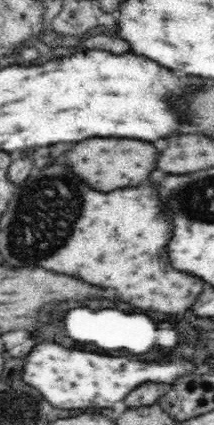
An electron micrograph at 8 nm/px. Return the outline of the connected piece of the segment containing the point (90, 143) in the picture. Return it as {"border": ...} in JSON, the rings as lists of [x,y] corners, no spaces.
{"border":[[[85,139],[65,153],[67,167],[97,191],[113,191],[119,187],[137,187],[153,171],[153,147],[137,139]]]}

